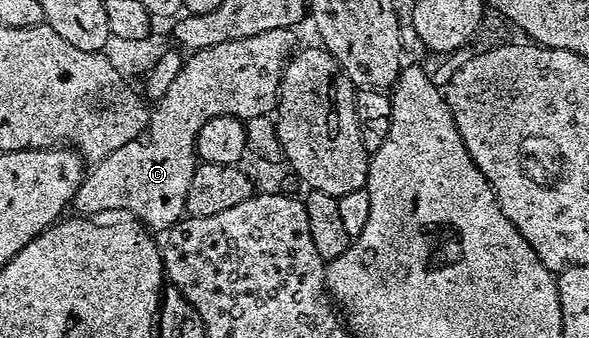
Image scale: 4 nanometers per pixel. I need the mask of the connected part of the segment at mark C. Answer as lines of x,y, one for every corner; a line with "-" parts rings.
288,28
267,30
251,38
235,38
231,42
219,42
219,46
207,46
203,50
185,56
183,70
175,77
175,83
161,100
152,105
149,125
141,135
131,142
119,146
107,158
94,163
86,171
79,190
73,196
71,205
74,213
85,218
96,217
96,212
130,212
134,221
140,222
146,229
161,228
168,230
186,215
185,199
190,189
192,175
198,166
197,139
203,125
211,118
237,116
240,120
254,120
260,116
269,116
277,107
277,98
281,91
281,71
294,55
294,33

